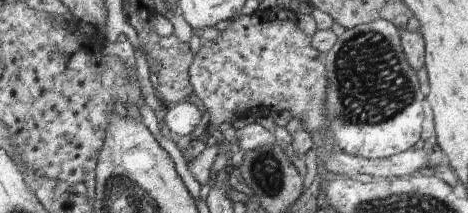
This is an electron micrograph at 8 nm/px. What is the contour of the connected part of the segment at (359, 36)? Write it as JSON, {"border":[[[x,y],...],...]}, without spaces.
{"border":[[[377,19],[346,29],[338,37],[335,46],[327,56],[327,120],[329,134],[326,140],[337,143],[339,148],[354,156],[367,159],[384,159],[409,151],[421,138],[421,124],[428,110],[423,110],[423,100],[419,92],[419,80],[399,44],[399,30],[393,22]]]}

